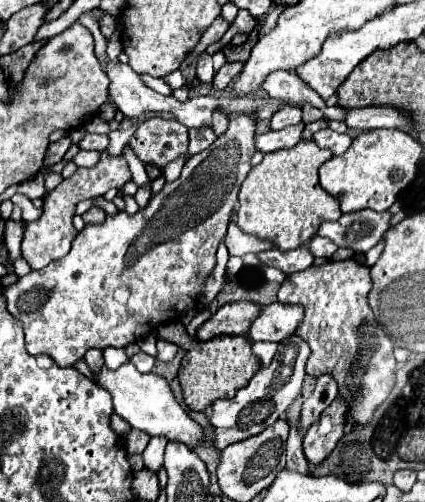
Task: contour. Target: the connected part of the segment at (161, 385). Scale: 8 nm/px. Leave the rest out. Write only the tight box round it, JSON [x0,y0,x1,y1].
[95,363,205,449]

